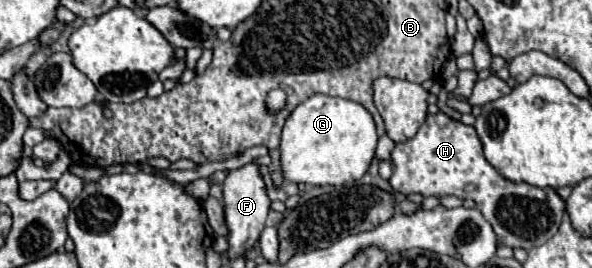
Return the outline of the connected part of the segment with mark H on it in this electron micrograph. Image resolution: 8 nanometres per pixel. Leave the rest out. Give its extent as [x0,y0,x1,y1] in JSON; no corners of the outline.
[389,110,565,250]

